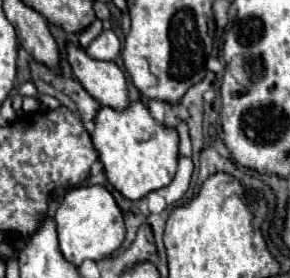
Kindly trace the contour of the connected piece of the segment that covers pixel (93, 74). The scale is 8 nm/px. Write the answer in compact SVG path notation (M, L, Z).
M68 46L68 62L84 90L102 106L126 110L130 106L126 76L114 62L92 60L80 46Z

